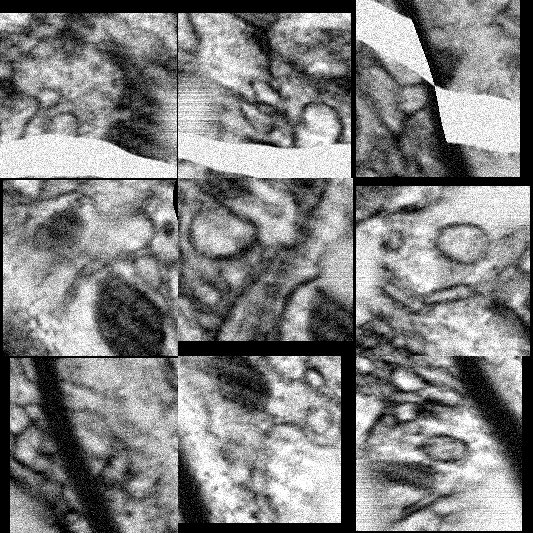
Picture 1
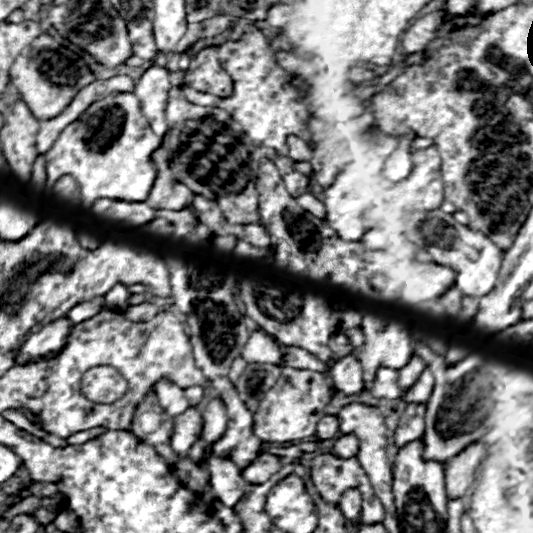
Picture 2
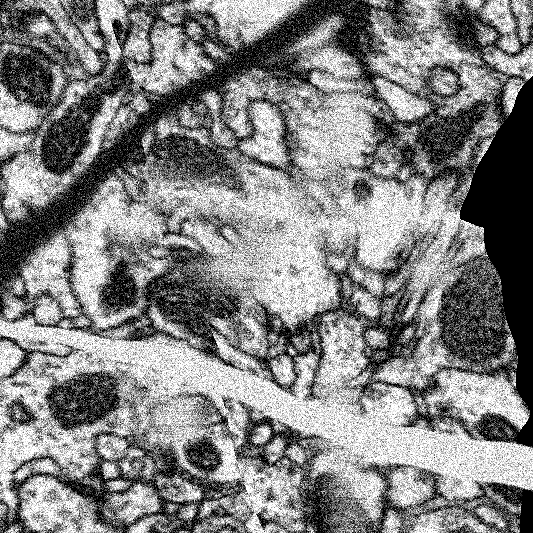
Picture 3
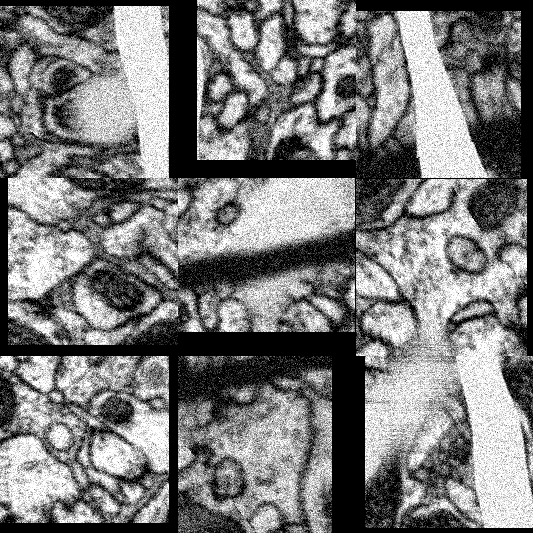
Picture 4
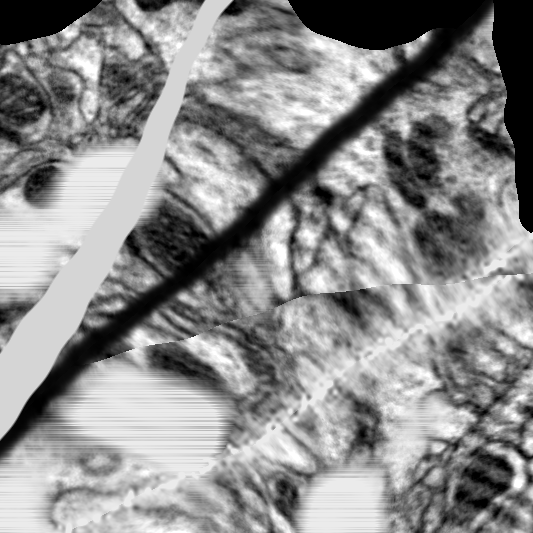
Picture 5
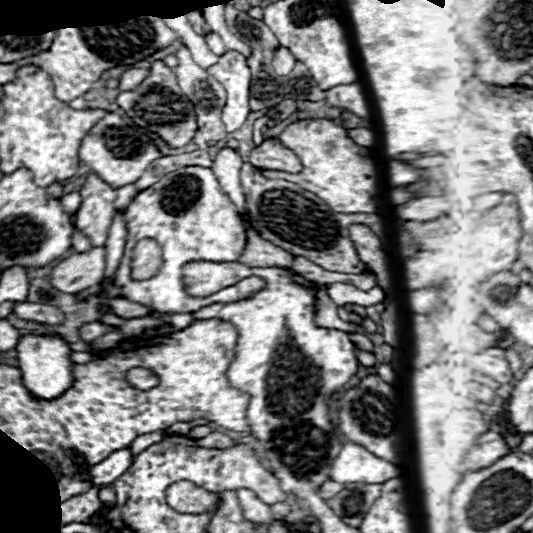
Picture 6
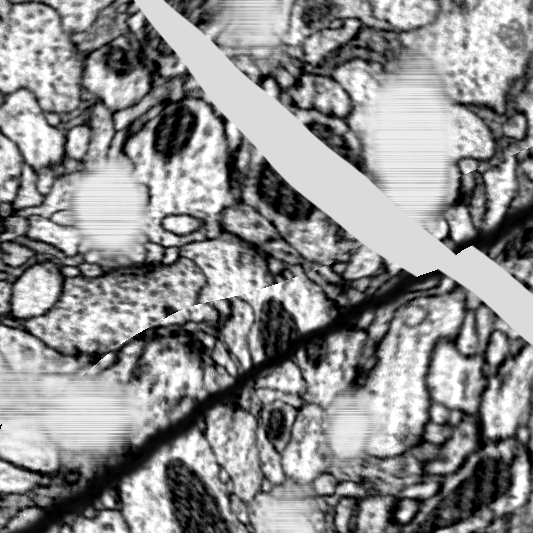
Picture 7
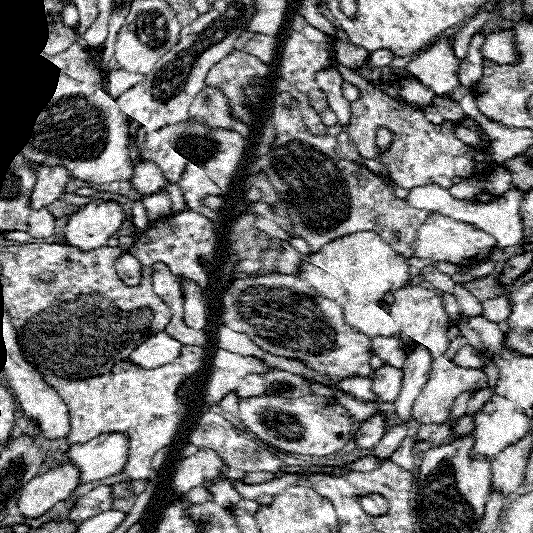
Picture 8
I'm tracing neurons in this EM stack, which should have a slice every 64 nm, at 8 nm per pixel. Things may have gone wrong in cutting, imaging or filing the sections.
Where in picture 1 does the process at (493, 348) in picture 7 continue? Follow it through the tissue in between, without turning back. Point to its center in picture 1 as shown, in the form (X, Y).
(207, 295)

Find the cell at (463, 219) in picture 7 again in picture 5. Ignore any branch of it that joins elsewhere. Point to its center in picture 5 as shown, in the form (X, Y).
(253, 283)

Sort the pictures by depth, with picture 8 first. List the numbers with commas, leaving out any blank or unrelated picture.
8, 3, 4, 1, 2, 6, 5, 7

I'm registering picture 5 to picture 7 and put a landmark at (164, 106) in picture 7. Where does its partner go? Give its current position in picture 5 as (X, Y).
(30, 167)

